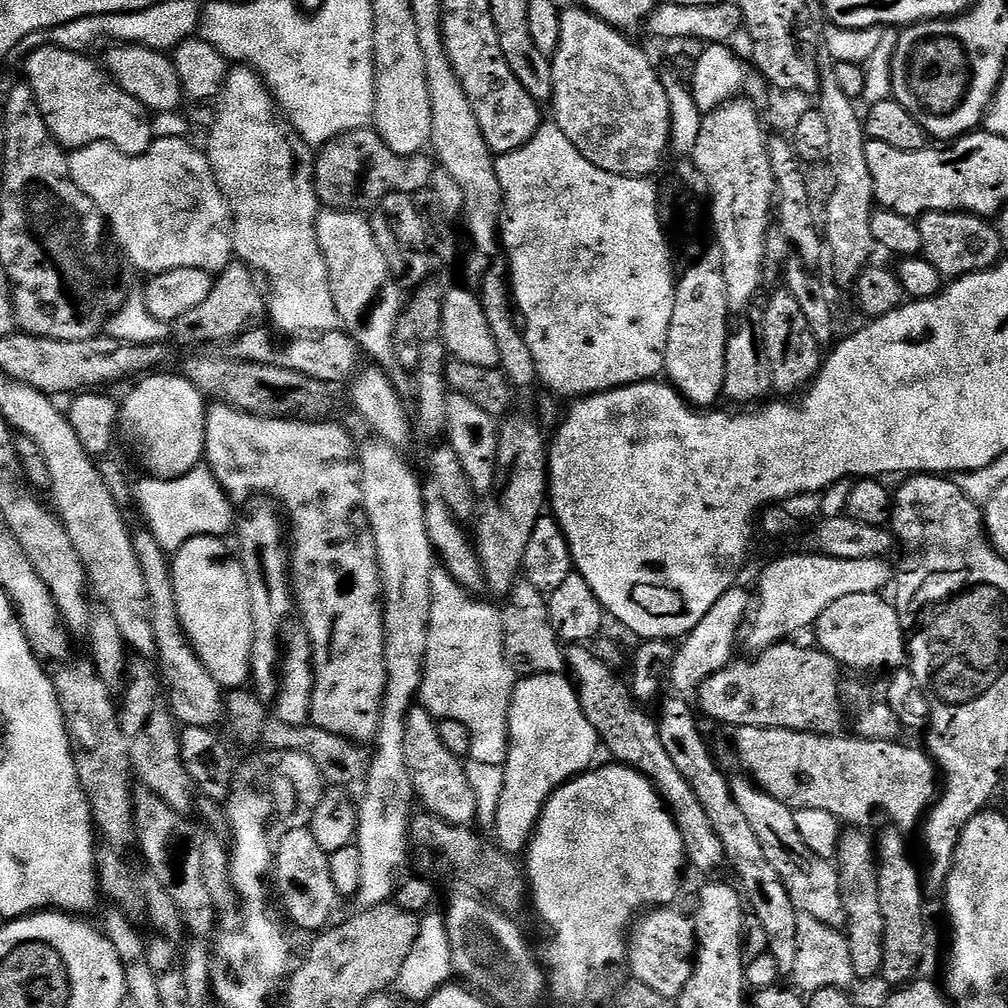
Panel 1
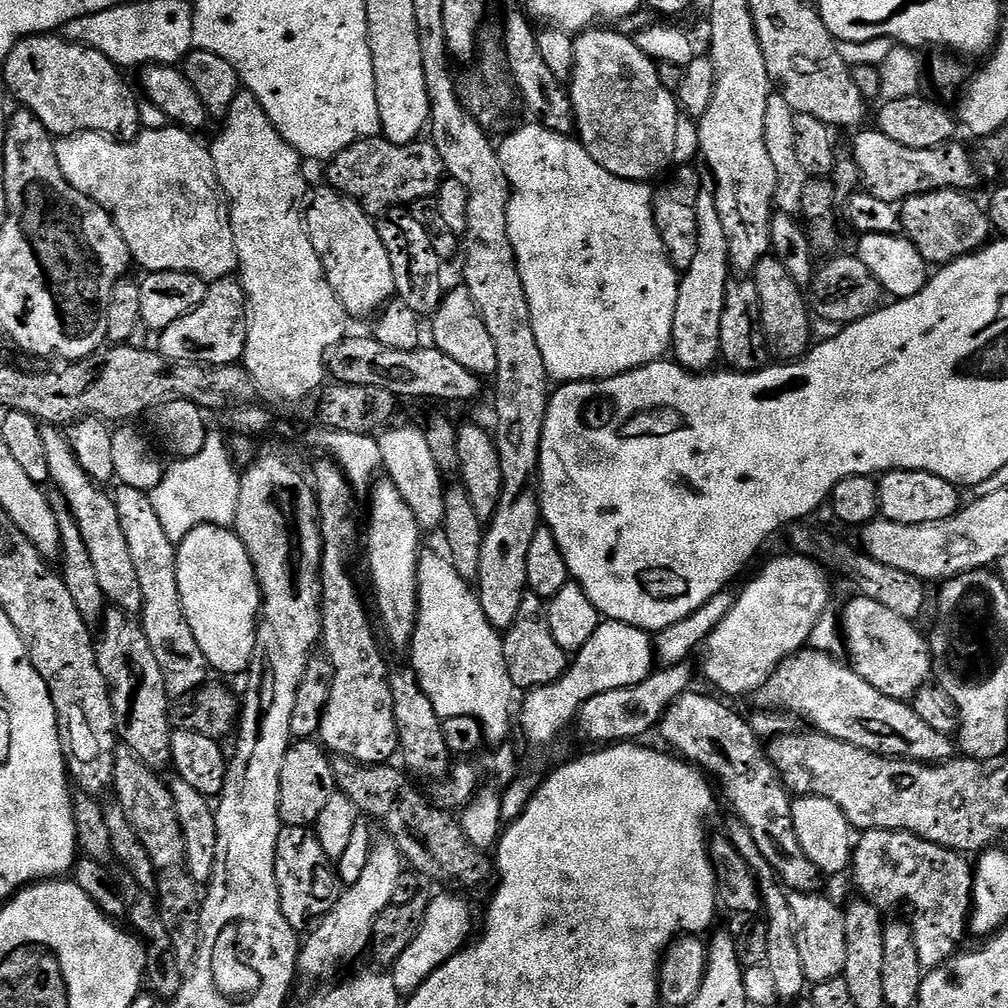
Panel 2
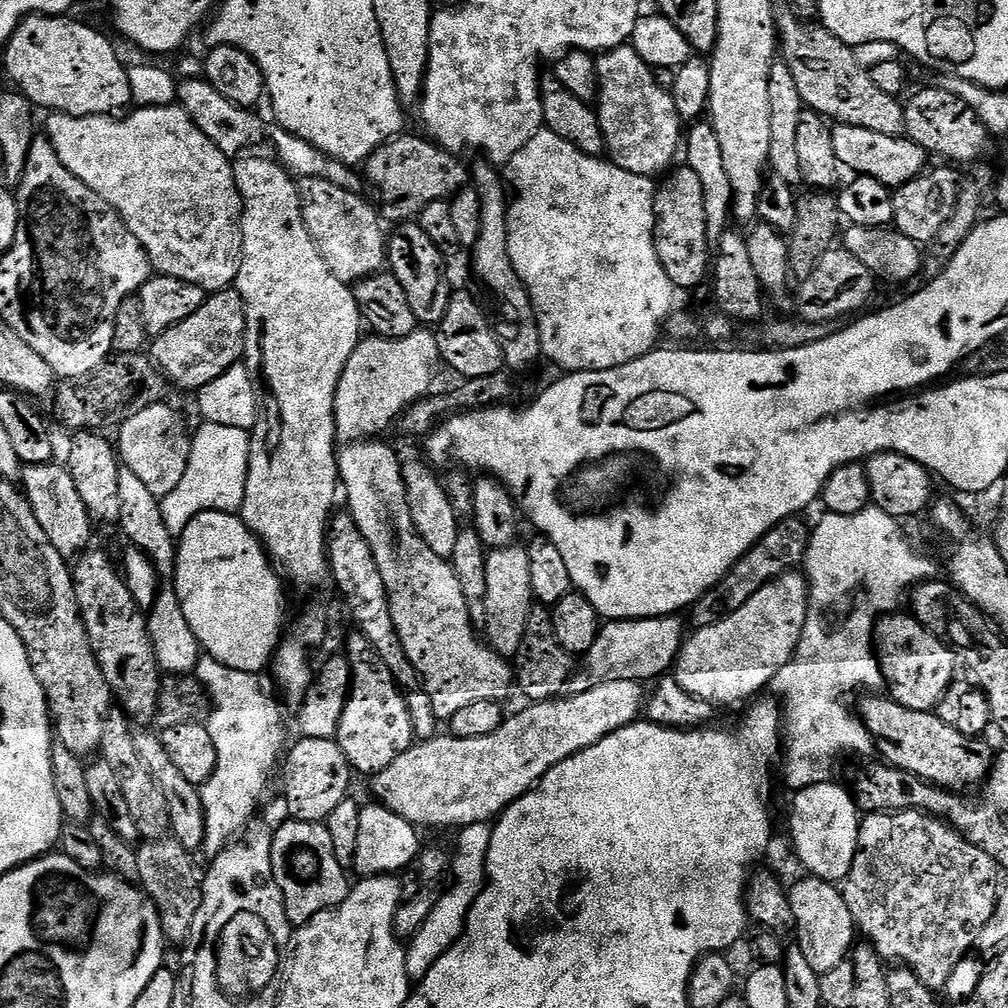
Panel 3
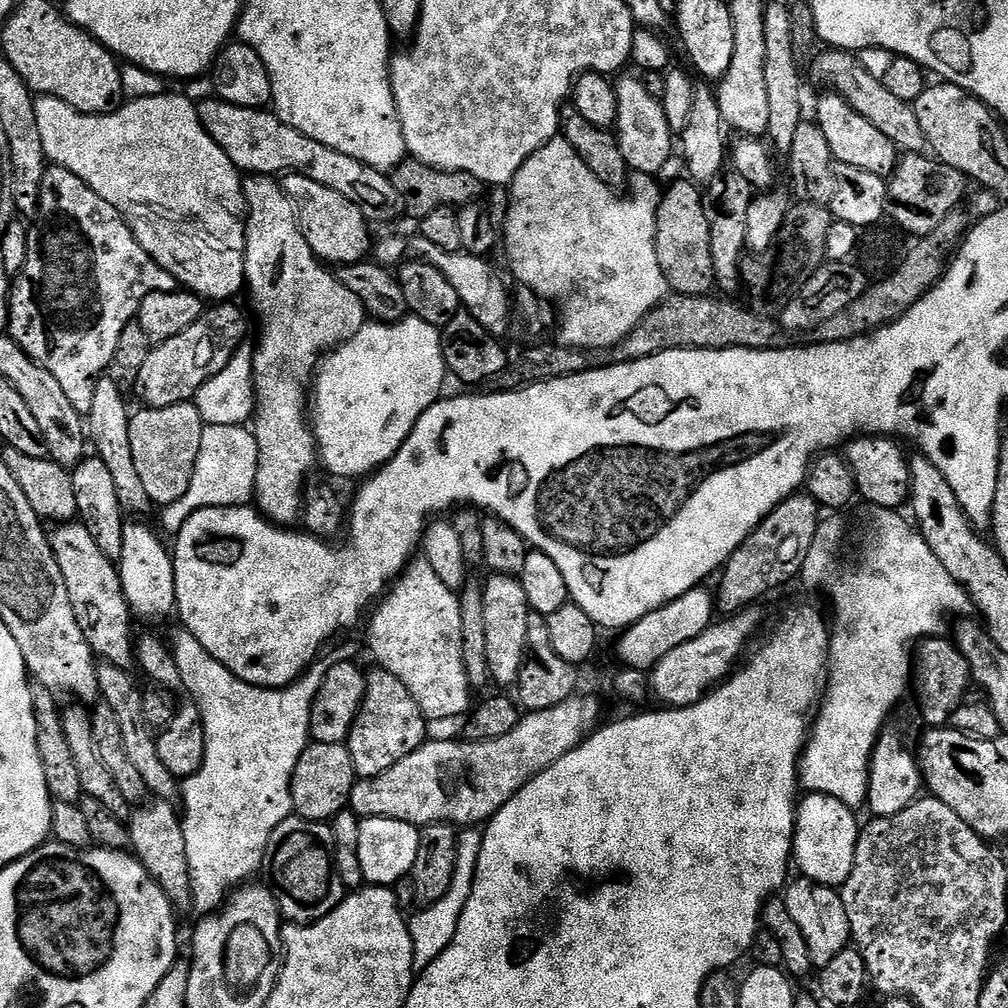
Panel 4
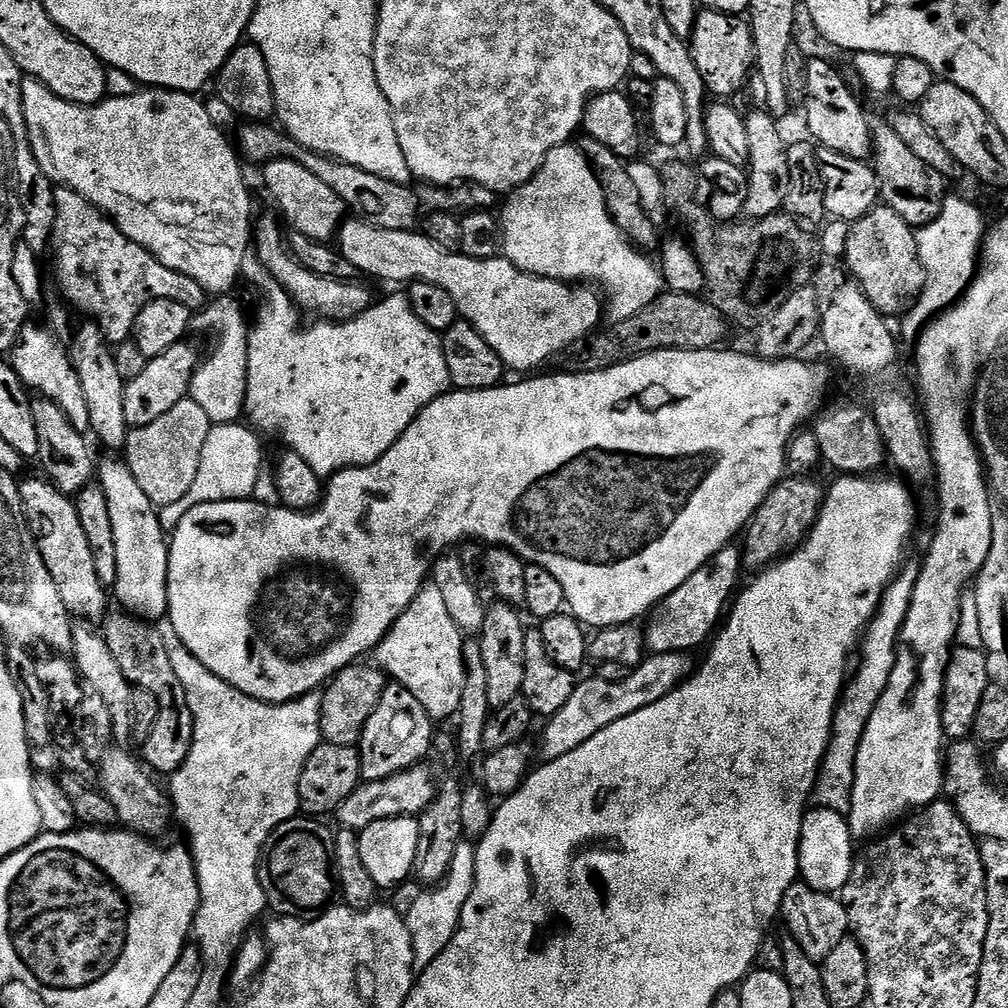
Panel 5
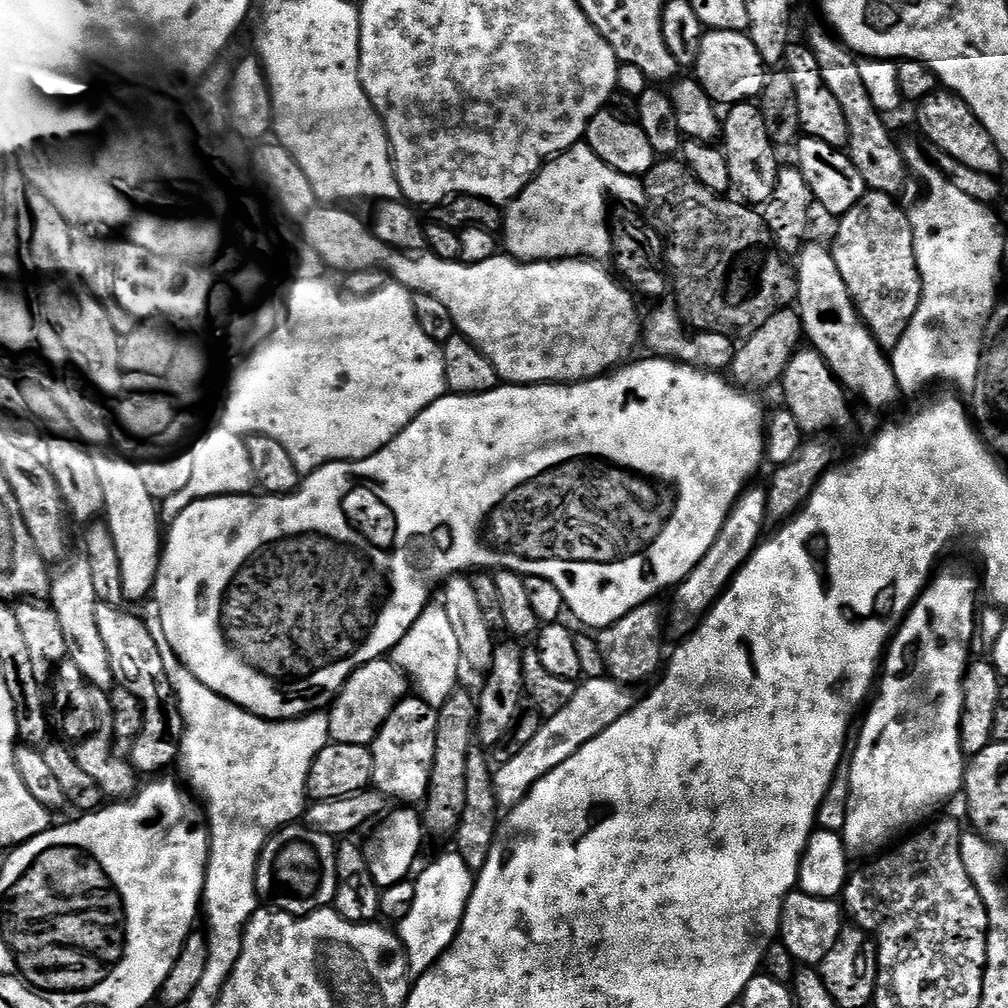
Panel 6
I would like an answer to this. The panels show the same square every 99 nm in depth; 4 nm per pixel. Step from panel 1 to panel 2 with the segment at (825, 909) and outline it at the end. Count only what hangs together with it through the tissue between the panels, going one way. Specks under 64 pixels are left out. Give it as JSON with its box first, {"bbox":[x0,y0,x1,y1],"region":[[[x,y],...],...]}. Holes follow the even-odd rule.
{"bbox":[658,690,818,892],"region":[[[689,690],[679,696],[664,712],[658,725],[658,733],[680,753],[686,760],[696,764],[703,771],[712,775],[722,784],[727,800],[734,808],[733,812],[752,829],[752,837],[761,850],[762,856],[770,862],[772,868],[782,877],[783,883],[794,892],[811,892],[817,886],[818,870],[809,862],[808,856],[798,842],[796,831],[793,828],[792,798],[776,774],[776,768],[769,761],[767,749],[752,728],[751,721],[738,714],[734,709],[722,701],[706,694],[698,694]]]}

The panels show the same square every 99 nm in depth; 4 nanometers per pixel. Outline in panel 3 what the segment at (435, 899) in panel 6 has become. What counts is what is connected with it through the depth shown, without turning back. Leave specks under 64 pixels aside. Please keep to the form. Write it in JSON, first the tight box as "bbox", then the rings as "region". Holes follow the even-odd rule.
{"bbox":[407,823,492,981],"region":[[[491,823],[471,824],[459,829],[457,836],[460,837],[456,840],[456,853],[453,851],[450,856],[450,879],[441,892],[434,910],[430,910],[430,918],[426,918],[424,925],[416,931],[407,945],[409,981],[423,980],[424,975],[436,965],[438,958],[442,958],[442,954],[449,952],[460,941],[470,910],[484,888],[486,879],[484,871],[492,841],[492,830]]]}

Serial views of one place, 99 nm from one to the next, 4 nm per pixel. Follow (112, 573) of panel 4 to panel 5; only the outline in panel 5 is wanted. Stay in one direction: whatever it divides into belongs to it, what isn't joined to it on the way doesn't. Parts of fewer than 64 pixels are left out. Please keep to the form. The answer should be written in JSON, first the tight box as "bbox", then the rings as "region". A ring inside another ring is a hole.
{"bbox":[19,479,110,622],"region":[[[21,479],[19,485],[24,516],[42,554],[42,562],[46,562],[46,570],[50,570],[50,578],[54,578],[54,586],[58,586],[58,594],[62,594],[62,602],[68,613],[76,618],[81,616],[84,619],[81,621],[84,622],[103,621],[110,612],[110,592],[98,578],[98,570],[94,567],[94,554],[91,553],[90,542],[82,530],[82,522],[78,522],[75,503],[47,479],[39,479]]]}

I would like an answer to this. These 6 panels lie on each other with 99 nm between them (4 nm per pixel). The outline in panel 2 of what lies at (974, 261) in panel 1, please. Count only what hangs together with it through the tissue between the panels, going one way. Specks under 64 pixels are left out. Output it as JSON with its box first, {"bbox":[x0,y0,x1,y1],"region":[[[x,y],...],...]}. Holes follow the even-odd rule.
{"bbox":[899,188,994,265],"region":[[[943,188],[911,196],[899,205],[903,235],[907,236],[929,265],[951,264],[958,258],[979,252],[993,239],[994,229],[987,211],[968,195],[967,191],[959,188]]]}

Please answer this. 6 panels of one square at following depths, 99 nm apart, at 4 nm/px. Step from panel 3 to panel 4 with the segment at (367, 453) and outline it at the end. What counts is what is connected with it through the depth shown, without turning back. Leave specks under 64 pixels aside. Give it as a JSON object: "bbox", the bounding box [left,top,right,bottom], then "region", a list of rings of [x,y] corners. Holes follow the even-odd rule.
{"bbox":[367,558,474,721],"region":[[[423,558],[413,559],[396,577],[371,616],[372,621],[368,624],[367,651],[368,648],[372,651],[372,656],[376,659],[375,663],[379,667],[394,674],[394,678],[398,678],[398,682],[402,682],[402,686],[406,686],[406,690],[410,690],[414,702],[418,702],[418,706],[422,710],[425,721],[452,720],[455,716],[460,715],[463,717],[473,703],[474,689],[468,680],[466,666],[462,660],[460,597],[453,588],[446,586],[446,582],[442,582],[442,578],[438,578],[438,574],[430,566],[430,562]]]}

